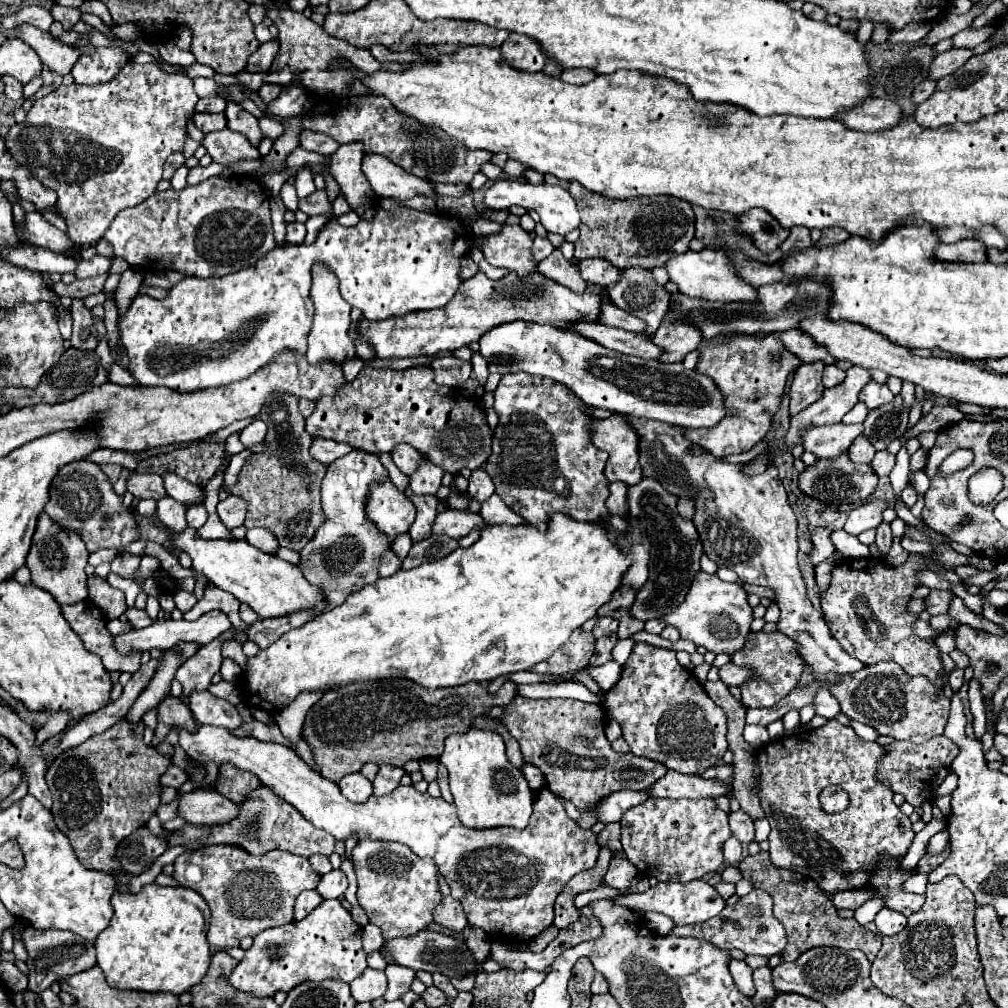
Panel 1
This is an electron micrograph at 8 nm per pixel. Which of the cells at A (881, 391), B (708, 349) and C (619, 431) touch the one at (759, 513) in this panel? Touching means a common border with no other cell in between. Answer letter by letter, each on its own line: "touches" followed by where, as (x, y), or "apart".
A: apart
B: touches (684, 436)
C: touches (639, 443)

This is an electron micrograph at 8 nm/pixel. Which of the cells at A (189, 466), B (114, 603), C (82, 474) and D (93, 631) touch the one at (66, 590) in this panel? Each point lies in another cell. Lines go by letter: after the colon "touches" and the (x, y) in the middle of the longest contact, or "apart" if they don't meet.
A: apart
B: touches (87, 588)
C: touches (69, 530)
D: touches (74, 603)

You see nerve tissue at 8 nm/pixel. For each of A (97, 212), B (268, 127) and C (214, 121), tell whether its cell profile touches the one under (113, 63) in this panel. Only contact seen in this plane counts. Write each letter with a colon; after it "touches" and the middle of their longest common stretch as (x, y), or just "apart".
A: touches (101, 82)
B: apart
C: apart

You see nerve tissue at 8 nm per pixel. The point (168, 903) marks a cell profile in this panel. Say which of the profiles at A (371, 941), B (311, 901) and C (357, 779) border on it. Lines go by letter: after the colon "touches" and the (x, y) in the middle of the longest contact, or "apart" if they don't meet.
A: apart
B: apart
C: apart

